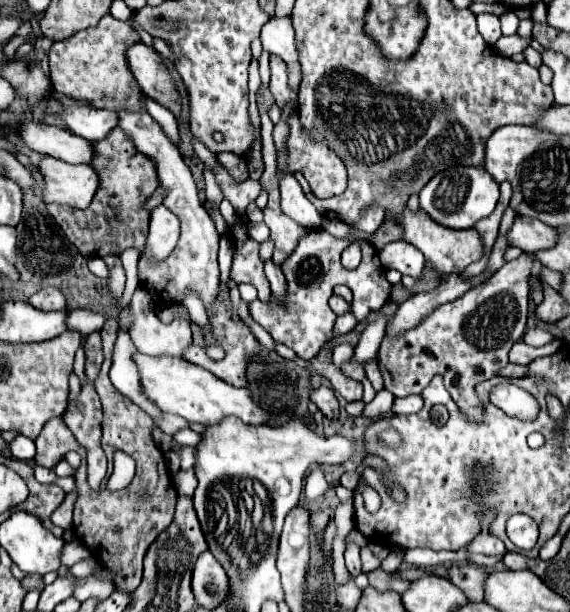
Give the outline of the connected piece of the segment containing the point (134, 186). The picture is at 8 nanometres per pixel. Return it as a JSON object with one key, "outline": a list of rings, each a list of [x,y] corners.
{"outline":[[[120,127],[110,131],[110,137],[98,143],[92,141],[92,147],[94,159],[90,165],[98,171],[98,175],[102,175],[102,183],[98,185],[90,207],[86,211],[80,211],[76,207],[50,203],[46,205],[46,209],[84,257],[104,257],[110,253],[120,255],[128,247],[142,249],[150,221],[150,213],[142,209],[142,205],[144,199],[158,187],[154,165],[148,157],[136,151],[132,141],[124,135],[124,131],[120,131]]]}

